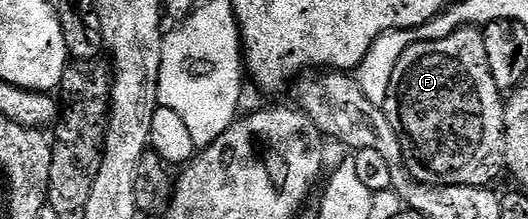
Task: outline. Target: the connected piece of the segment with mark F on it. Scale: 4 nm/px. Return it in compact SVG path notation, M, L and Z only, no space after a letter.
M480 28L459 29L447 38L414 44L416 49L402 58L401 66L389 80L392 91L383 106L401 135L411 175L424 185L492 186L492 181L505 169L506 102L487 63L484 32Z

